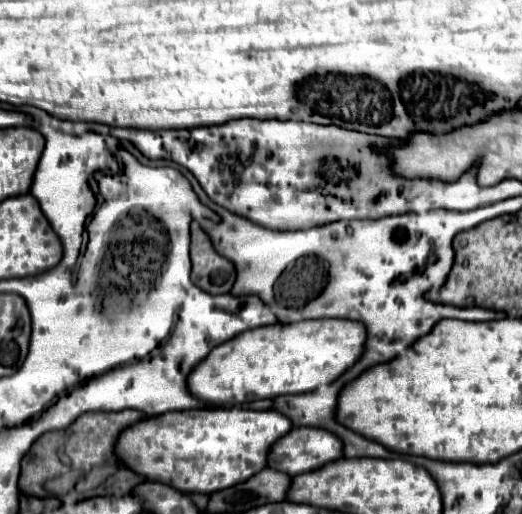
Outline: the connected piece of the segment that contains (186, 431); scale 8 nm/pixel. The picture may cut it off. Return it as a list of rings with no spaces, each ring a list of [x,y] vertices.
[[[191,409],[191,411],[175,411],[163,413],[159,417],[143,419],[135,427],[127,427],[123,435],[119,435],[117,455],[125,459],[125,463],[135,469],[139,475],[167,483],[183,493],[215,493],[237,483],[247,481],[249,477],[261,473],[267,467],[267,459],[271,447],[289,431],[293,423],[283,413],[271,411],[243,411],[243,409]]]

